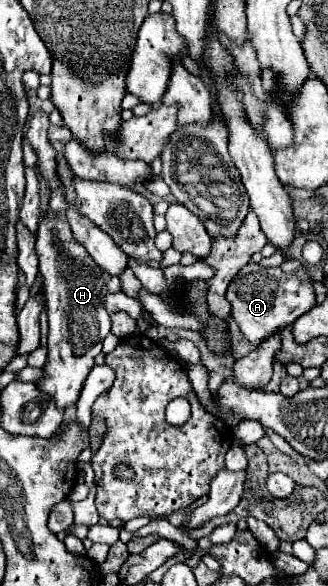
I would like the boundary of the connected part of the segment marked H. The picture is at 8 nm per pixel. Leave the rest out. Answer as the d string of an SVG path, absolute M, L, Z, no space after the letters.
M37 111L31 117L27 127L27 139L37 153L39 175L49 183L49 189L51 189L49 209L47 209L47 215L41 217L39 221L37 243L35 243L35 251L39 257L39 271L43 273L43 291L45 291L47 315L49 315L49 343L47 343L49 361L43 367L45 379L39 381L39 389L47 395L53 395L57 401L57 407L65 409L79 399L81 387L89 371L95 367L93 359L97 357L97 353L101 353L103 339L111 331L111 319L103 307L103 297L107 295L107 283L111 277L109 273L105 273L101 267L93 263L85 247L79 245L71 235L71 229L65 217L67 213L65 187L57 175L55 149L51 147L47 139L47 127L49 127L49 119L47 119L47 113L43 111Z

